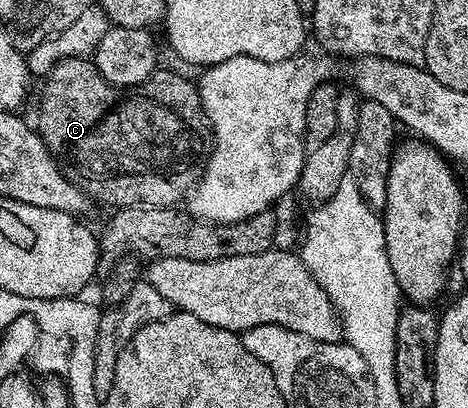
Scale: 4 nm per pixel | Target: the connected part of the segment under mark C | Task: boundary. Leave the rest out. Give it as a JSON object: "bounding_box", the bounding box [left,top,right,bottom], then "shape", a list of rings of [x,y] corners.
{"bounding_box":[35,58,213,209],"shape":[[[67,58],[59,60],[49,73],[44,76],[45,88],[41,91],[41,104],[37,107],[37,123],[35,130],[47,145],[47,149],[53,155],[54,161],[60,167],[63,174],[68,177],[77,188],[85,192],[90,200],[98,199],[106,203],[109,209],[130,207],[131,205],[147,205],[148,207],[172,207],[180,204],[188,196],[189,192],[197,186],[197,181],[205,172],[205,163],[213,152],[213,133],[209,130],[209,123],[205,119],[205,113],[201,110],[201,98],[197,92],[196,82],[191,78],[184,79],[177,71],[164,71],[158,69],[147,80],[134,87],[116,87],[111,85],[99,73],[99,69],[93,64],[92,58]]]}

